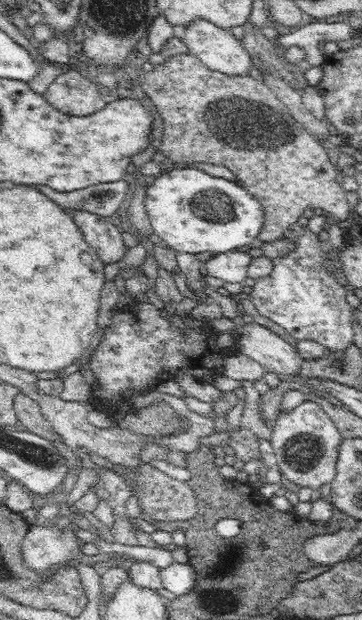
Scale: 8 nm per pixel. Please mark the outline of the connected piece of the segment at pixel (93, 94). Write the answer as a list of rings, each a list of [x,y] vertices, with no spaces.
[[[75,68],[60,73],[43,95],[56,110],[83,117],[98,112],[104,103],[98,87]]]

